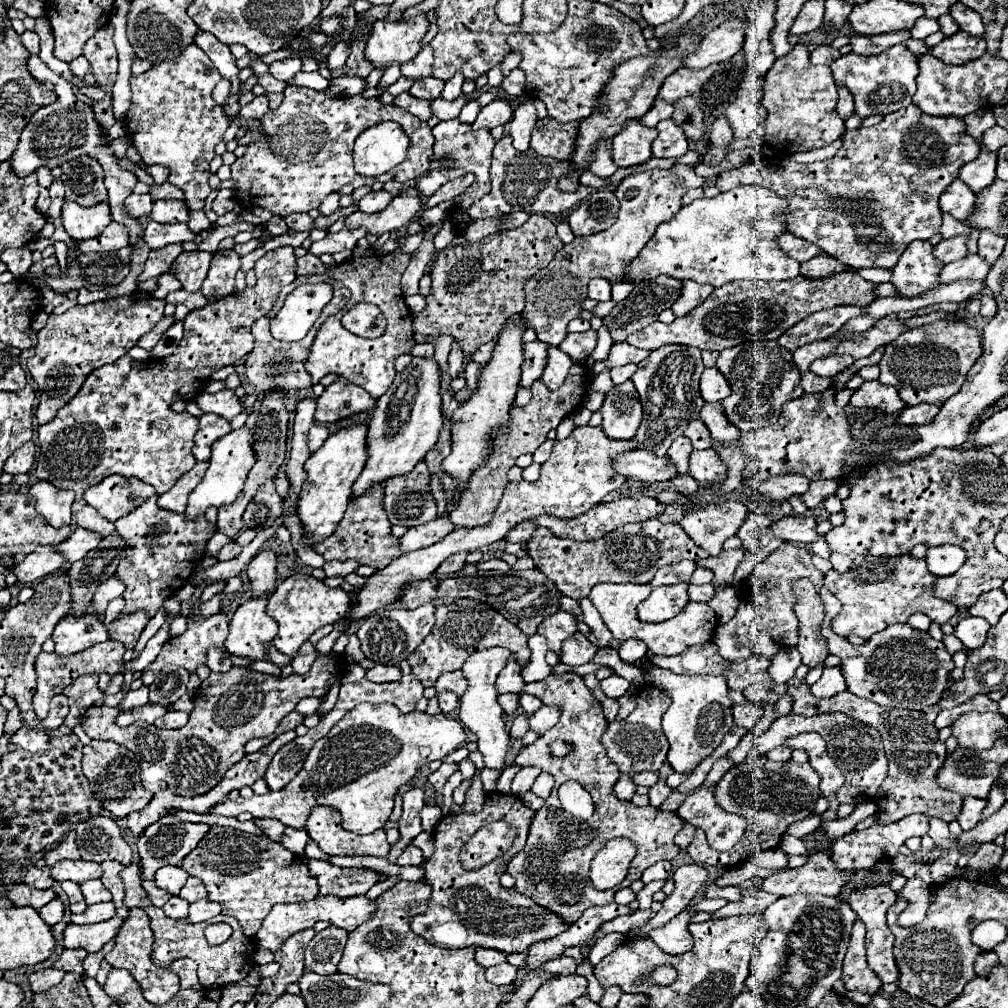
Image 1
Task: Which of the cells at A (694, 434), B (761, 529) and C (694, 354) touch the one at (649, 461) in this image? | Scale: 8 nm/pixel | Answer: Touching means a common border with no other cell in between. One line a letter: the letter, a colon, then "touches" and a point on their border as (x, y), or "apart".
A: apart
B: apart
C: touches (651, 452)

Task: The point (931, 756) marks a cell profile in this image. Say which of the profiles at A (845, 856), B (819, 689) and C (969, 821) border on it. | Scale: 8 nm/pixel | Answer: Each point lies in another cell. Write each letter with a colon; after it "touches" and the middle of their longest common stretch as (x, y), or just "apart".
A: touches (904, 817)
B: touches (824, 697)
C: touches (960, 809)

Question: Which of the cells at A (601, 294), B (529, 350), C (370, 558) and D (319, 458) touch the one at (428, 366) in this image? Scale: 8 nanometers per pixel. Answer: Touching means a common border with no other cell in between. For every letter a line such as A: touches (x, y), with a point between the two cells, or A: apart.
A: apart
B: apart
C: touches (366, 488)
D: touches (364, 464)

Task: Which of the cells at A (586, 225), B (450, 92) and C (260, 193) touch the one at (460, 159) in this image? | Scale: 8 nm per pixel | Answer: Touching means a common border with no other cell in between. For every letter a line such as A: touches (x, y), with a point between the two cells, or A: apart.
A: apart
B: apart
C: touches (429, 157)

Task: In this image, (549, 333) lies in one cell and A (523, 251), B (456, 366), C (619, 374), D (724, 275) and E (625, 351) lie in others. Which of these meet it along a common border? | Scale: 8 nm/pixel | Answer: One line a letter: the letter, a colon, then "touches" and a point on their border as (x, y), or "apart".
A: touches (532, 275)
B: apart
C: apart
D: touches (649, 239)
E: apart

